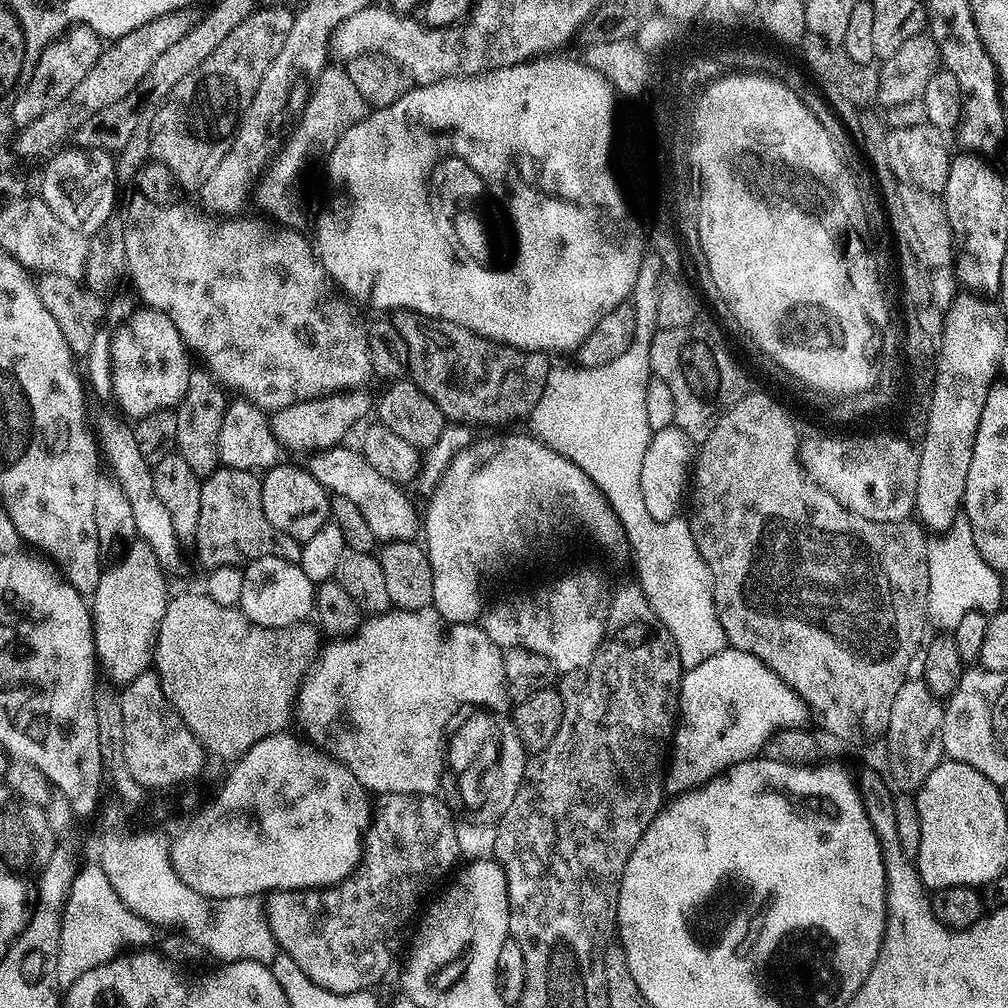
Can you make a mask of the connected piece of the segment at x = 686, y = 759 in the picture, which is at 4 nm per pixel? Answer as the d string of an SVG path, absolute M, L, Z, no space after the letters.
M725 646L720 652L714 654L713 657L708 658L702 662L701 665L694 666L687 669L684 675L680 677L680 694L678 697L678 719L674 724L674 735L670 741L670 756L672 752L672 764L667 765L666 775L664 778L664 790L669 797L677 798L684 795L686 792L691 792L693 788L701 788L702 785L707 784L709 780L725 772L727 768L733 768L736 764L742 763L744 760L751 760L763 749L764 743L769 737L780 731L781 728L799 728L805 722L804 719L809 719L810 713L808 705L804 700L788 684L784 684L780 678L768 669L761 660L757 659L752 654L746 654L742 650Z

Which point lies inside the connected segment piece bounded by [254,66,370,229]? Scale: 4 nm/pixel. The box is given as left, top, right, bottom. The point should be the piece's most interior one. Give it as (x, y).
(334, 104)

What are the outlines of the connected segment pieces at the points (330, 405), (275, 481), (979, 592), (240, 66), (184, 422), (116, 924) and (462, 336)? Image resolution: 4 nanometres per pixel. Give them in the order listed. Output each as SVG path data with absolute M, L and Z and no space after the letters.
M367 387L349 388L343 392L331 392L329 396L320 396L316 400L307 400L277 408L271 413L270 423L277 441L285 449L293 448L296 452L334 448L359 420L369 419L368 411L373 411L374 396L368 393Z
M277 463L275 468L269 468L263 473L260 489L262 490L262 510L266 510L266 518L270 518L270 526L282 530L282 534L290 534L290 538L301 542L314 538L322 526L330 520L330 493L323 488L307 467L299 468L296 464Z
M957 516L941 540L944 540L941 544L935 543L928 549L928 624L936 630L951 630L971 612L995 614L1001 611L1000 599L1004 596L1004 588L1000 585L1001 573L988 565L982 554L978 554L967 516Z
M288 6L282 8L257 7L256 11L249 14L241 24L234 26L234 30L230 30L230 34L226 34L222 46L218 46L218 50L214 50L214 54L210 54L210 58L206 58L206 62L202 62L199 72L182 78L182 82L188 84L188 88L196 88L196 80L204 80L204 76L208 76L208 80L212 80L212 72L216 72L216 76L228 76L228 80L232 80L232 76L236 76L236 80L240 80L240 92L253 92L256 95L258 84L262 82L262 76L266 74L266 70L270 69L271 63L282 50L282 44L290 32L294 17L293 9L290 10L290 8Z
M193 367L188 373L188 381L186 382L186 394L180 399L174 411L178 418L178 434L176 435L175 451L180 453L182 458L186 458L186 463L190 465L190 470L194 470L194 474L198 477L206 477L210 473L216 471L220 455L216 447L218 446L218 434L222 430L222 418L224 411L228 409L230 403L229 397L224 397L225 389L219 380L208 370L207 367Z
M98 866L84 868L75 873L72 889L68 892L68 901L62 918L62 938L60 949L54 961L54 975L61 989L68 989L82 974L102 966L106 962L129 950L140 950L156 936L157 929L148 920L144 920L134 910L130 910L118 898L110 878Z
M397 311L394 323L398 334L406 338L412 383L431 398L449 421L473 426L508 424L523 416L531 417L548 381L550 363L545 353L497 344L454 322L417 312Z

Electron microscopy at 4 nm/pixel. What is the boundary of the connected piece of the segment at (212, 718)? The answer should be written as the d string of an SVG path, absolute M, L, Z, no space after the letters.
M203 591L184 592L181 596L173 595L169 599L164 616L160 619L160 629L156 631L154 671L160 680L164 697L167 698L174 711L180 715L180 721L198 738L205 753L212 755L213 752L214 755L228 760L227 762L235 762L246 754L246 750L250 750L250 746L262 742L262 738L273 736L275 732L283 732L289 727L287 724L288 720L290 724L290 715L293 713L296 703L296 693L299 692L300 685L304 683L304 678L308 674L308 669L312 667L321 644L321 637L311 623L301 622L293 624L290 628L264 628L248 619L239 607L218 606L218 602L211 600Z

